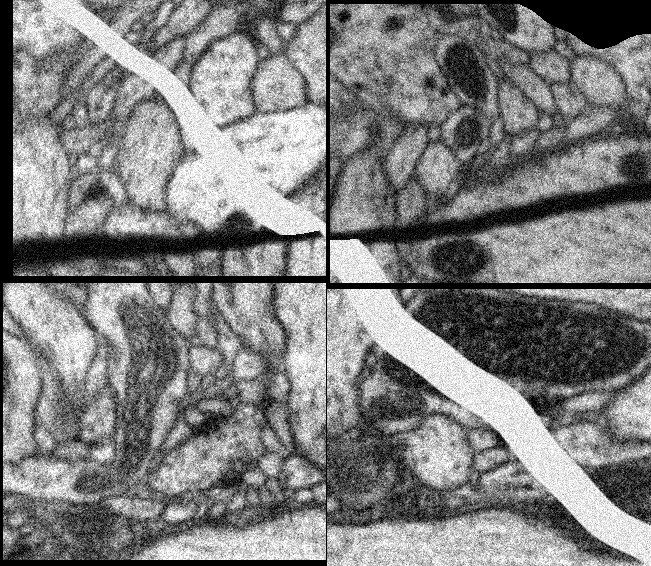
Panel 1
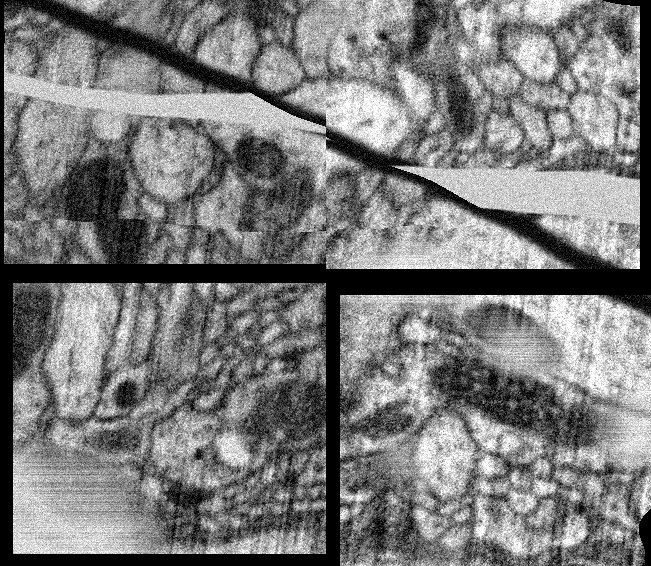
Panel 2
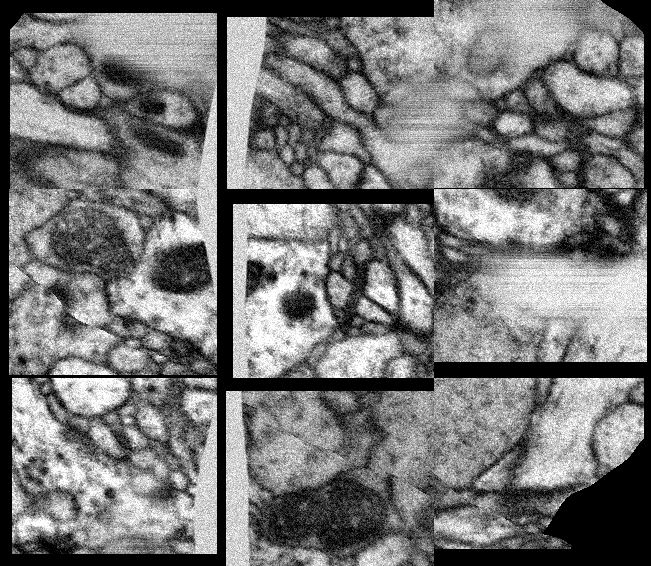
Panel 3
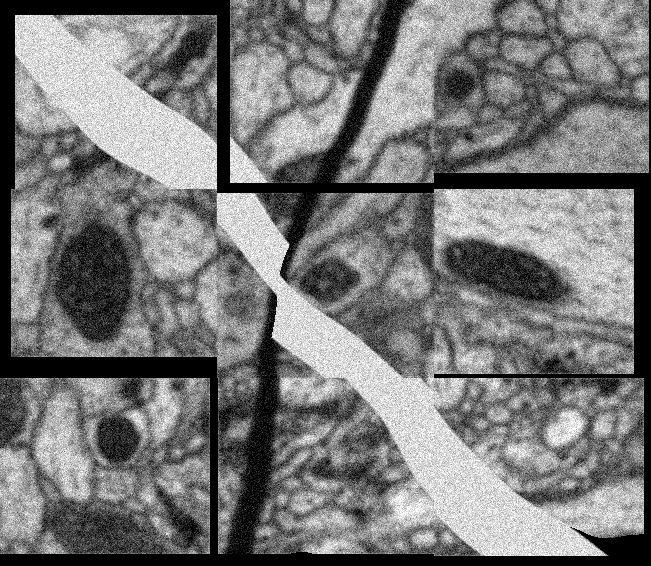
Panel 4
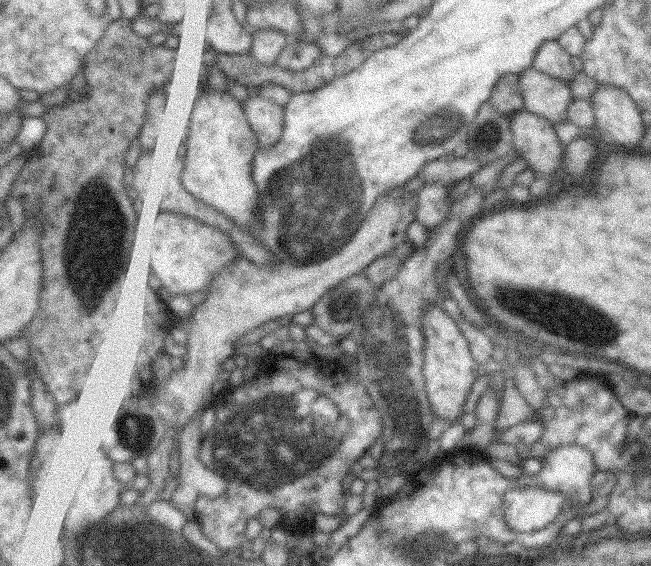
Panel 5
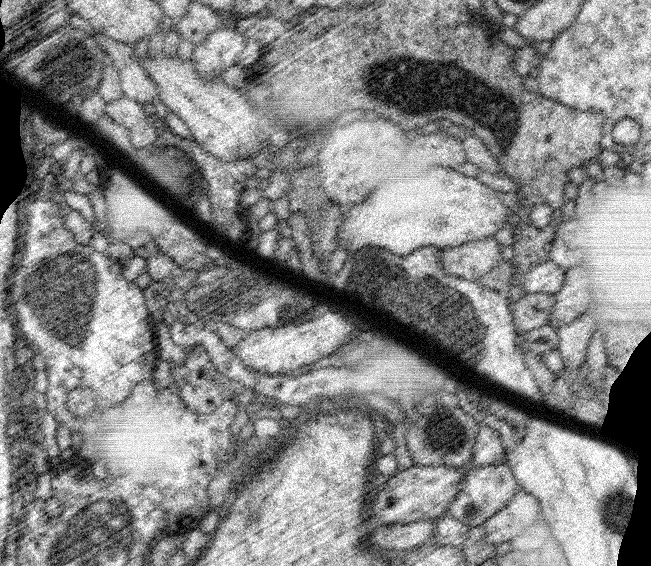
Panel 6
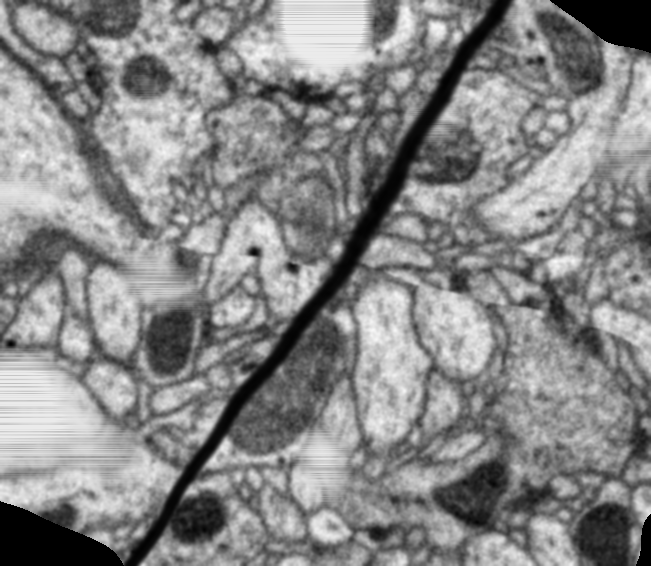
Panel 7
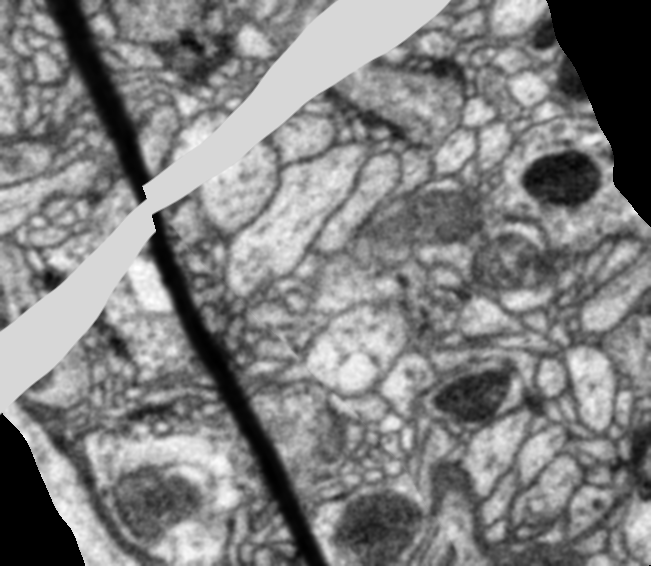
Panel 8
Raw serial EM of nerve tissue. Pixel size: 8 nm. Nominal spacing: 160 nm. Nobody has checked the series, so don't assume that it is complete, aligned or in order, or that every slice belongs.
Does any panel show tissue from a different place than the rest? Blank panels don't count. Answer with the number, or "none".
3

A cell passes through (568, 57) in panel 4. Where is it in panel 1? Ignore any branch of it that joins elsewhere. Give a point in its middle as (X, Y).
(598, 83)

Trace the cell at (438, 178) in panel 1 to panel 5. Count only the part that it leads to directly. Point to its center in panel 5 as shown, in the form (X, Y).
(245, 297)

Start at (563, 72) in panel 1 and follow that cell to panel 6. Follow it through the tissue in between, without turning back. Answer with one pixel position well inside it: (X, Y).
(486, 490)

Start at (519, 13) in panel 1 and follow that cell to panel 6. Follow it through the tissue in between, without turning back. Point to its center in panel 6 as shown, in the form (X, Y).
(520, 513)

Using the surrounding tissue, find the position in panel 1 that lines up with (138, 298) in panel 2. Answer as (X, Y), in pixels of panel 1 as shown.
(103, 342)

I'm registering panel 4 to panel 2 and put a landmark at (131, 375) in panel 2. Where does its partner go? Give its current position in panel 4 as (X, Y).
(118, 427)

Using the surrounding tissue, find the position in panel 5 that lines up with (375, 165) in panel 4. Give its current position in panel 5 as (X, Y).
(379, 198)

